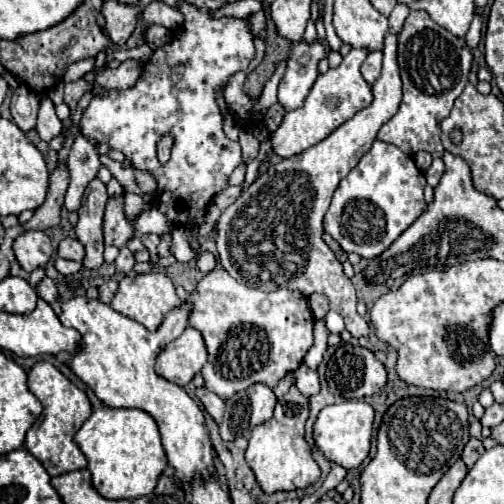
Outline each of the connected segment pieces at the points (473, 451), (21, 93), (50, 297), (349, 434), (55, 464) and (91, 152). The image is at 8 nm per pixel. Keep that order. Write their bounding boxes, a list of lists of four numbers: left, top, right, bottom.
[[462,438,484,468],[10,86,40,132],[34,276,58,304],[314,400,376,470],[24,360,92,476],[64,134,100,212]]

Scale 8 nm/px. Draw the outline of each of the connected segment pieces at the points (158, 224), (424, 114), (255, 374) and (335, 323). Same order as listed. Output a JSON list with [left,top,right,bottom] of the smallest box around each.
[[136,204,174,234],[378,10,472,158],[188,268,314,400],[324,312,344,332]]

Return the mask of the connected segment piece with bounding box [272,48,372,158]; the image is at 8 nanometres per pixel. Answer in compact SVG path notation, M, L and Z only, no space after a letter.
M354 48L348 56L344 56L342 64L338 68L330 68L328 72L320 74L314 82L310 94L306 96L304 104L296 110L290 110L284 114L282 124L272 134L272 150L280 158L290 158L294 154L300 154L314 144L322 142L332 130L336 130L340 124L350 120L358 110L366 108L372 102L370 84L360 74L360 64L368 56L368 48Z

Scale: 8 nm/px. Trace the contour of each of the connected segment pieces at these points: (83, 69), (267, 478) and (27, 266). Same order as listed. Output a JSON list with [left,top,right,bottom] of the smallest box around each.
[[62,58,94,82],[246,386,320,492],[12,230,52,272]]

